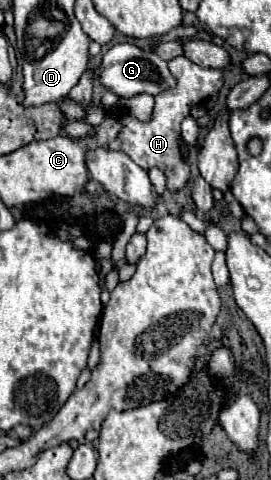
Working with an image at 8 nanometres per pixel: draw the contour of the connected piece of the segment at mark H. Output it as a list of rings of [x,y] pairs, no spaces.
[[[177,56],[177,58],[169,60],[169,70],[177,78],[177,88],[169,90],[169,92],[163,92],[155,98],[153,120],[151,122],[139,122],[137,118],[117,110],[115,114],[121,120],[123,130],[109,144],[109,148],[125,152],[143,170],[149,170],[153,166],[161,168],[167,176],[167,188],[171,192],[175,192],[175,190],[183,188],[185,182],[189,180],[189,166],[181,160],[181,152],[179,152],[179,142],[181,142],[179,126],[181,126],[183,118],[189,116],[189,108],[193,104],[203,104],[207,98],[211,98],[213,94],[219,92],[219,88],[223,86],[223,74],[221,74],[221,70],[215,70],[215,68],[203,68],[203,66],[191,62],[185,56]]]

